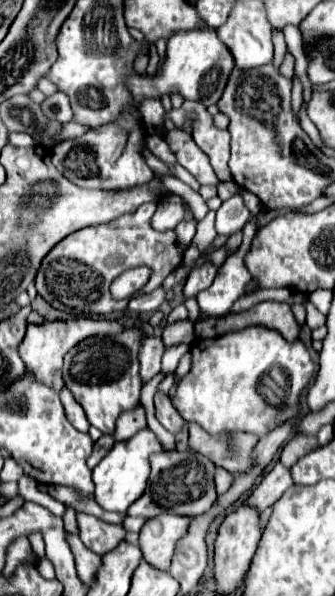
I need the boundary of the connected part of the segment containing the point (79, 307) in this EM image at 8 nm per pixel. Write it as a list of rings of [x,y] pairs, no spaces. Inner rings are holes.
[[[156,203],[140,205],[134,213],[126,213],[110,223],[84,227],[82,231],[76,231],[62,239],[50,251],[36,275],[36,289],[38,295],[44,297],[52,307],[78,313],[78,315],[108,315],[114,311],[122,311],[128,305],[126,301],[116,301],[110,295],[110,283],[126,269],[146,265],[152,269],[152,277],[146,283],[144,291],[154,291],[166,275],[170,275],[182,261],[186,253],[186,245],[182,245],[176,237],[174,229],[168,231],[156,231],[150,221],[156,211]]]

